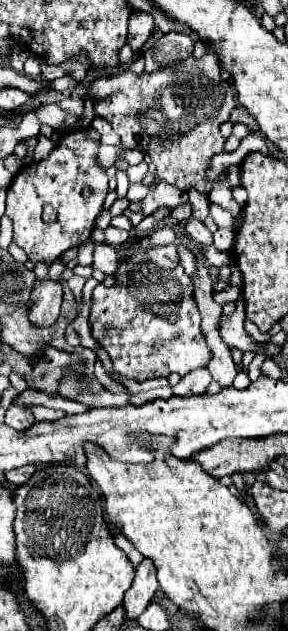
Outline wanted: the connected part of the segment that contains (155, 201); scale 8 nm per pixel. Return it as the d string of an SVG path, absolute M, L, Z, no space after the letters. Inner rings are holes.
M157 180L157 188L155 192L147 194L143 198L143 214L153 214L153 210L161 208L161 206L167 206L167 208L175 208L179 204L187 202L187 194L181 194L181 190L171 186L163 180Z

